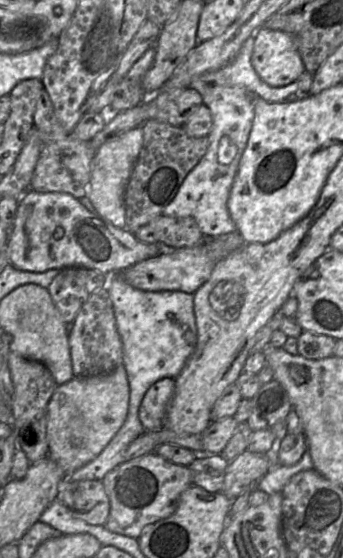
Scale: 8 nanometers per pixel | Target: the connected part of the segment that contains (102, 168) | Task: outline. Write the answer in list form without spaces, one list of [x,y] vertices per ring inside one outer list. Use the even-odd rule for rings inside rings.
[[[142,127],[133,128],[119,137],[103,144],[91,162],[88,196],[98,215],[114,227],[126,228],[124,195],[133,166],[143,144]]]

